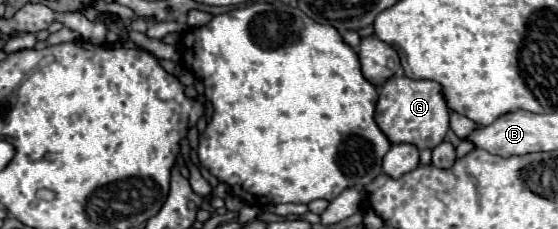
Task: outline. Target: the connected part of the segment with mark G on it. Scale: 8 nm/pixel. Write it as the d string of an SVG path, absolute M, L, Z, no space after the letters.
M392 77L380 89L376 103L376 123L390 143L410 143L422 149L440 145L448 131L448 105L434 81L414 81L408 77Z

